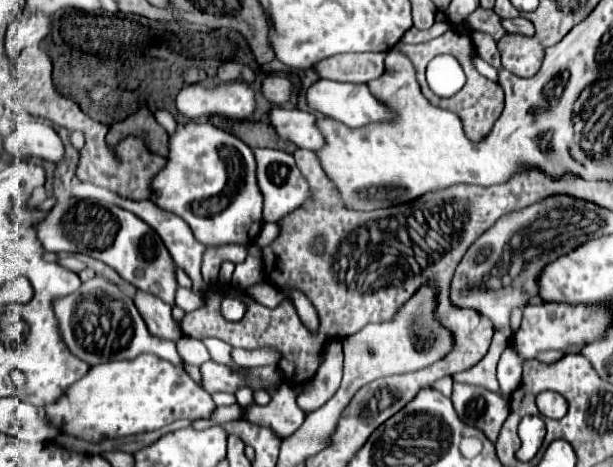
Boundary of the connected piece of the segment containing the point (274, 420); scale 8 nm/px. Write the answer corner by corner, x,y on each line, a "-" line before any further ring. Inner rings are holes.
283,382
273,394
266,406
251,405
245,409
245,419
259,425
271,425
273,431
282,438
292,435
304,423
306,413
302,411
295,399
302,386
291,386

